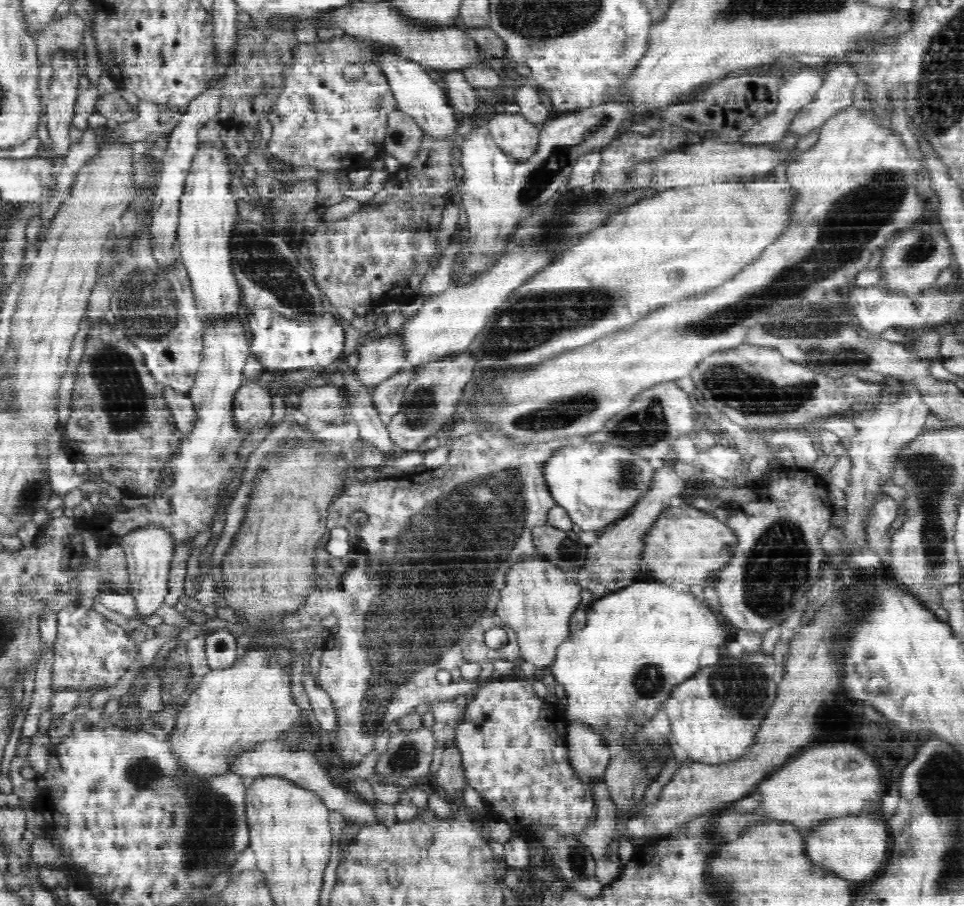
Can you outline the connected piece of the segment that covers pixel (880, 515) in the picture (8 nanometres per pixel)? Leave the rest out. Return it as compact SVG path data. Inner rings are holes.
M890 495L883 496L877 505L874 505L873 513L868 522L868 545L879 557L884 559L886 554L892 552L892 523L898 518L900 505Z

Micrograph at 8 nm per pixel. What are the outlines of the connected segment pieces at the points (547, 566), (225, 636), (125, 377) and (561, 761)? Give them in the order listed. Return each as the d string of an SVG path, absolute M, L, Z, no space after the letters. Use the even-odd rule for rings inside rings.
M538 556L530 562L512 566L506 575L505 588L498 595L500 598L496 605L504 627L516 637L523 661L532 663L538 669L550 667L554 663L558 647L571 635L570 621L576 609L581 607L583 590L578 583L566 578L565 571Z
M226 628L210 632L205 640L205 653L211 671L222 671L240 659L236 638Z
M104 324L98 332L87 336L85 344L78 384L74 384L72 416L65 428L68 454L78 462L100 460L100 466L116 468L110 484L118 484L123 493L126 490L126 494L132 492L134 496L134 492L150 492L182 432L172 420L156 378L148 370L145 354L126 337L124 329ZM76 408L82 408L80 418L90 422L86 428L76 420ZM138 478L142 482L138 482Z
M497 678L486 681L479 686L476 696L467 704L455 740L470 787L480 793L492 815L509 823L514 833L525 836L528 824L545 822L557 824L565 832L581 835L594 821L595 800L593 793L582 786L582 781L570 768L566 749L558 744L560 734L554 736L554 732L542 724L542 717L548 712L545 702L534 694L530 679Z

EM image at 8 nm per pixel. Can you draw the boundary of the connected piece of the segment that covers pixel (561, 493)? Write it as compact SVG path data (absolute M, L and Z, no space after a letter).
M579 441L575 446L557 450L546 465L545 479L557 504L568 511L572 521L582 531L595 532L599 537L628 518L650 486L654 465L630 449Z

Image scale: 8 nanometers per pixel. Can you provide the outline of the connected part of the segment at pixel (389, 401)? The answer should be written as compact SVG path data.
M416 366L399 370L373 388L372 399L383 418L390 418L400 410L404 402L404 390L417 377L419 368Z

